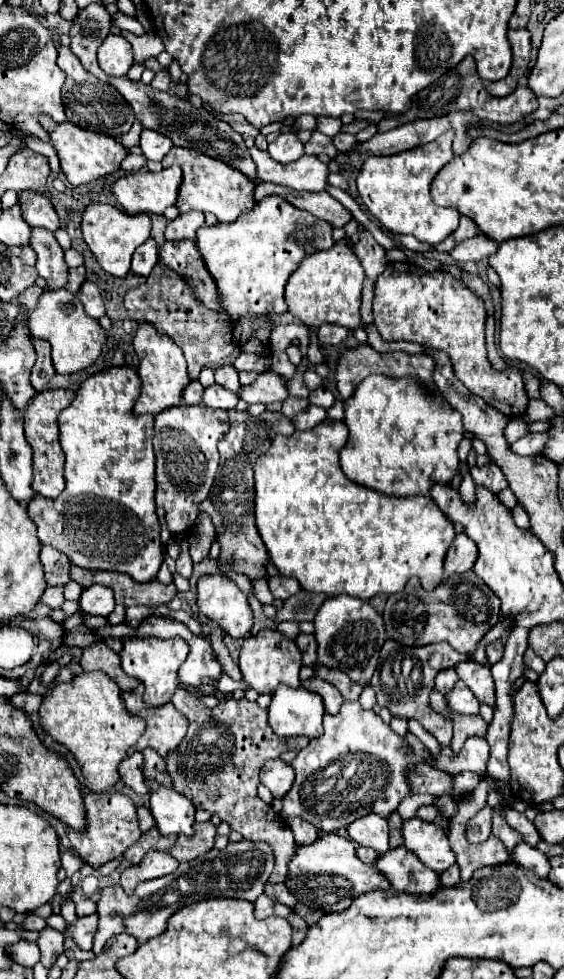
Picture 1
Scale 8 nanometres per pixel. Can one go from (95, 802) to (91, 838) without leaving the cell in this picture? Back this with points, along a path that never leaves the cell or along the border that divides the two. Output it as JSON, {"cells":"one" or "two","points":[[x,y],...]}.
{"cells":"one","points":[[94,820]]}

